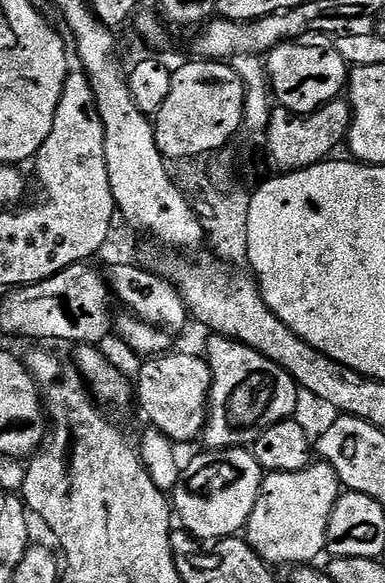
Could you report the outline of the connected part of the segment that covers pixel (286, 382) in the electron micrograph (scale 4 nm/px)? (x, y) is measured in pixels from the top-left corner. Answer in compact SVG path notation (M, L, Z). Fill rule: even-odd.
M212 334L210 338L205 358L211 365L211 399L207 403L207 425L202 442L207 442L206 446L211 449L250 448L265 429L296 414L301 388L281 365L244 343L236 343L225 335Z

